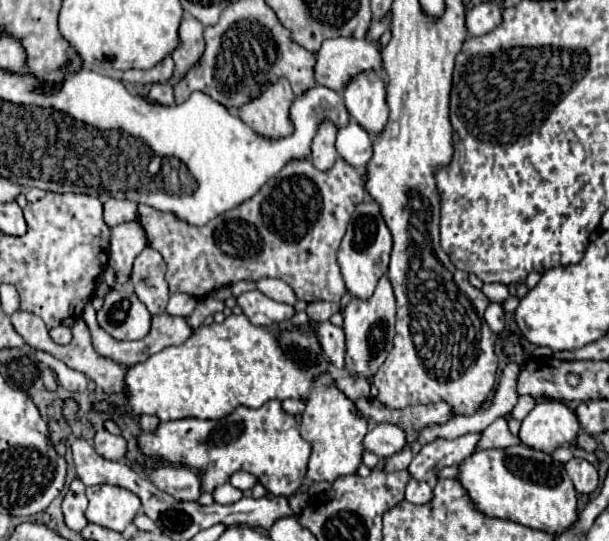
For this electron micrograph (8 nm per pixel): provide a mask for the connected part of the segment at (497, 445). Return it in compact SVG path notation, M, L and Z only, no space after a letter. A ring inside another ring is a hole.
M500 417L480 433L480 445L476 445L476 451L506 449L506 447L518 445L518 443L520 443L518 437L512 437L512 433L508 429L508 421Z

